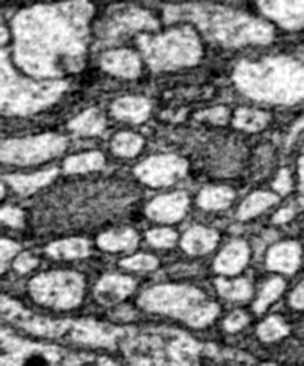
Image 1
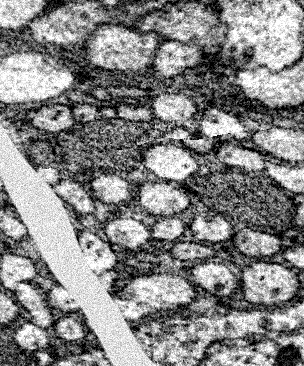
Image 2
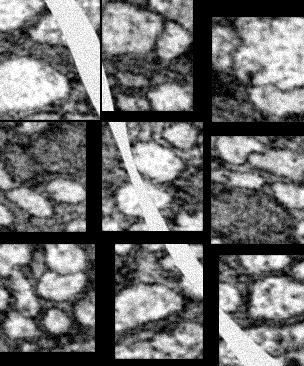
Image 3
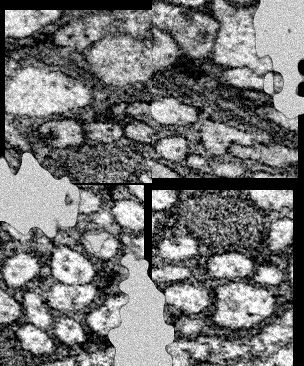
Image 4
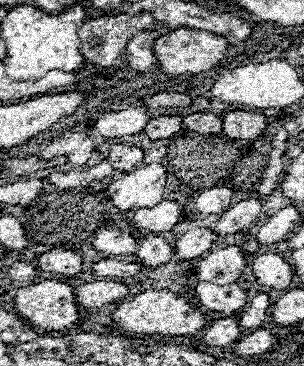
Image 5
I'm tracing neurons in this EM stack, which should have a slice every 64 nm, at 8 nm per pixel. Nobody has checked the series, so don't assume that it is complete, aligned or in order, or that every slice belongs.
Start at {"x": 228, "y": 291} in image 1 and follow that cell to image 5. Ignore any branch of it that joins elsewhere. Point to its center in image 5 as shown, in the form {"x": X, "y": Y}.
{"x": 227, "y": 299}

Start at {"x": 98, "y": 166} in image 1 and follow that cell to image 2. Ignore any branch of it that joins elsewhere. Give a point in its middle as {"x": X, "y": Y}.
{"x": 230, "y": 155}

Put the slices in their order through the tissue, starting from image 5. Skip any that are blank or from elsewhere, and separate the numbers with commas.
5, 4, 3, 2, 1

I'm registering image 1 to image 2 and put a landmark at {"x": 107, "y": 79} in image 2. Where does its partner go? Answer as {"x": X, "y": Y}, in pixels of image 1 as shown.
{"x": 192, "y": 81}

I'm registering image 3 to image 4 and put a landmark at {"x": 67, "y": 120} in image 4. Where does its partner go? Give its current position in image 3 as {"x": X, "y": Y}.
{"x": 49, "y": 115}

